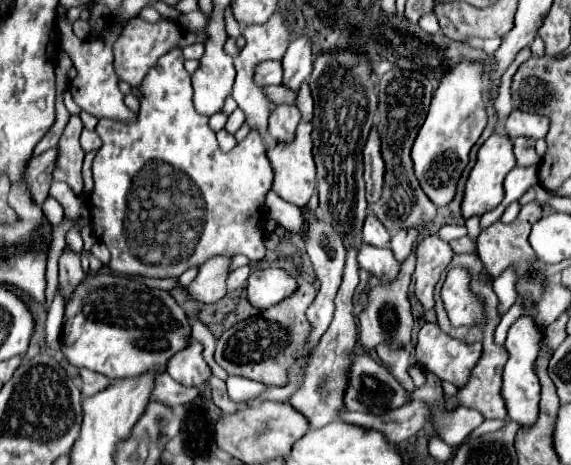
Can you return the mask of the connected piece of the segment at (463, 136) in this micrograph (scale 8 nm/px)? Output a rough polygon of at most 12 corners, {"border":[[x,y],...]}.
{"border":[[460,61],[434,91],[412,145],[436,207],[456,193],[486,127],[484,61]]}

